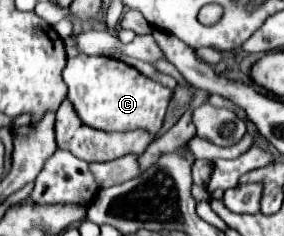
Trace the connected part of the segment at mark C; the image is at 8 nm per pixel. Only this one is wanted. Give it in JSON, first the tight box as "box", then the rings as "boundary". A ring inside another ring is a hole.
{"box":[63,57,173,133],"boundary":[[[71,57],[63,69],[63,81],[69,87],[67,99],[71,101],[79,119],[85,125],[101,131],[145,129],[149,133],[159,133],[173,101],[171,89],[145,77],[135,67],[111,57]]]}

